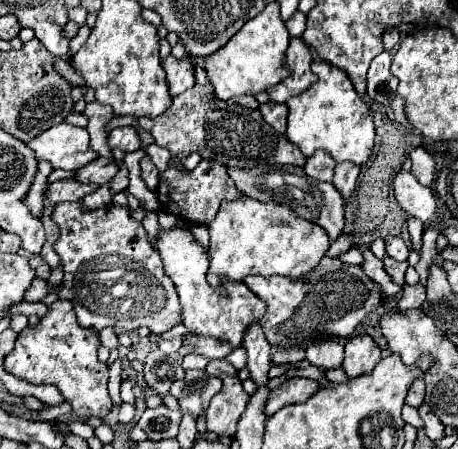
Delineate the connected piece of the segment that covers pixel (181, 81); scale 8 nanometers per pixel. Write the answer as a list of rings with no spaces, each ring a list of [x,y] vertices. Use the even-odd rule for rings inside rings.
[[[169,54],[167,58],[161,60],[161,66],[167,72],[171,96],[179,96],[181,92],[195,86],[195,62],[193,62],[193,58],[189,58],[189,56],[175,58]]]

